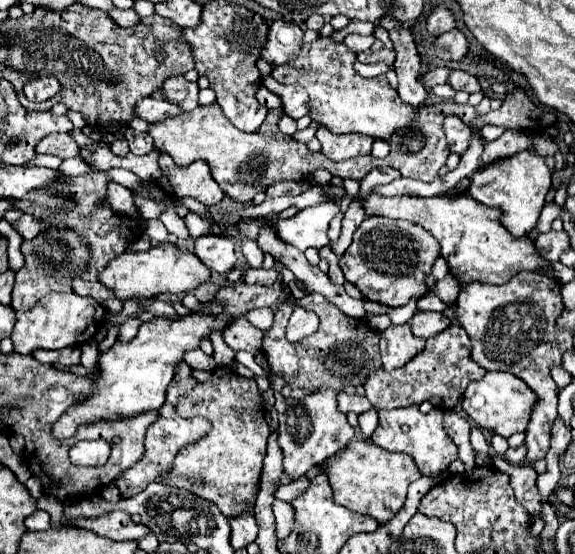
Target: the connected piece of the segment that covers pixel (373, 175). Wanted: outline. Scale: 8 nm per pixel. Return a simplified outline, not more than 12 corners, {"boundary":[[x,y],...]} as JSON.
{"boundary":[[381,167],[367,173],[361,181],[361,195],[377,185],[387,185],[401,177],[393,167]]}

